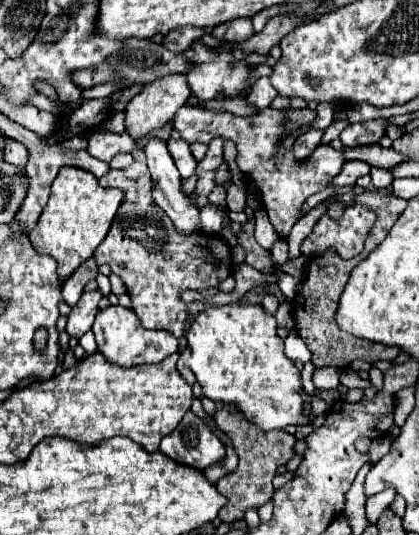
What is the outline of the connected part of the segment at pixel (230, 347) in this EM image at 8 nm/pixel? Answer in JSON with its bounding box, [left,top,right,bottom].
[186,304,310,430]

